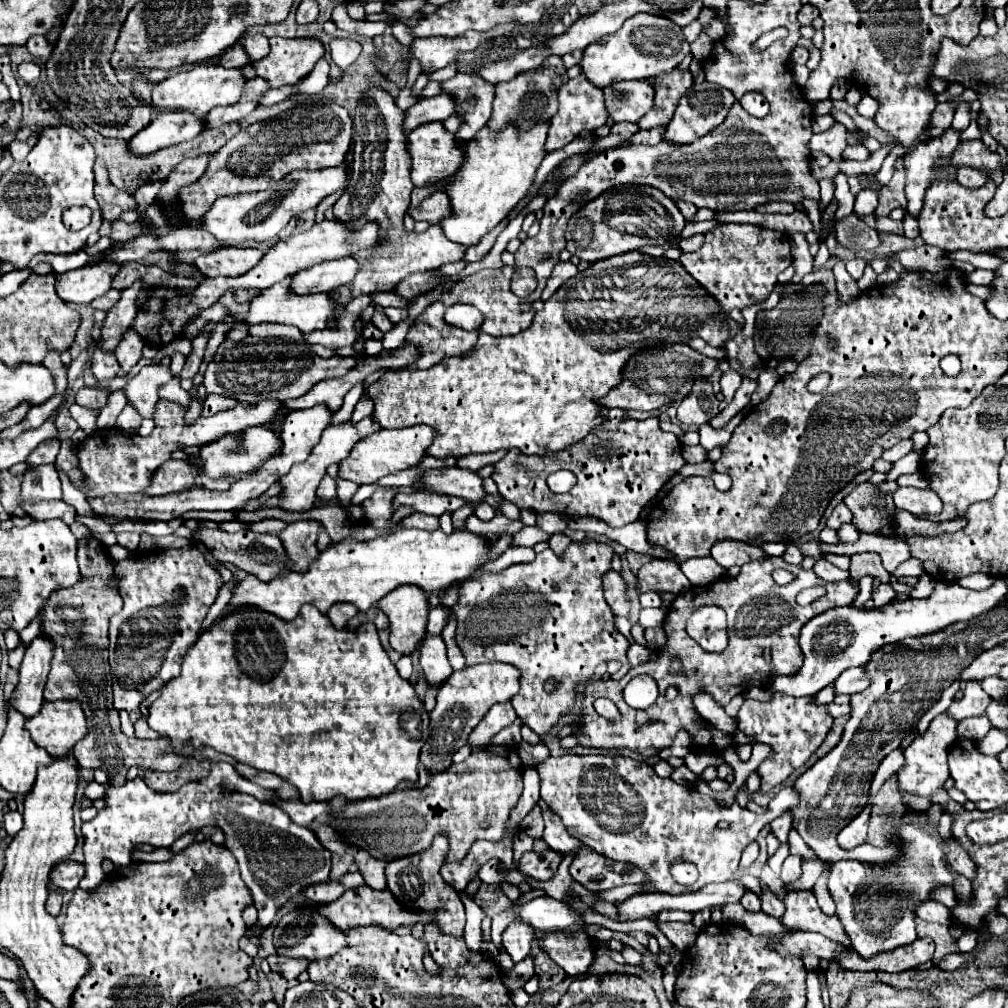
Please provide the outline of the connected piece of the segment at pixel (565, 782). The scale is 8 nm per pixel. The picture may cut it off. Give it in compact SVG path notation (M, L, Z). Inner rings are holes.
M563 754L557 758L549 758L537 766L541 778L541 798L543 802L563 820L569 834L579 838L583 846L603 854L615 862L627 862L637 866L645 880L641 882L641 894L683 894L683 886L671 880L669 868L675 858L685 858L699 868L701 884L707 882L725 882L735 878L741 850L751 844L761 828L765 828L773 818L777 818L783 810L791 808L797 802L797 796L791 786L783 786L779 794L771 800L769 812L757 814L747 808L739 808L737 804L731 808L719 808L709 796L697 792L693 786L677 784L671 778L659 778L653 768L645 762L633 760L629 756L575 756ZM719 822L729 822L729 830L717 828Z

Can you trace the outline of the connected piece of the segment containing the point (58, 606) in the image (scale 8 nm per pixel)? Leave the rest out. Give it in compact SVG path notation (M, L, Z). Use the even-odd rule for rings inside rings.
M87 536L87 538L77 540L77 546L79 546L79 564L83 564L81 580L71 588L55 590L55 594L51 594L51 598L47 598L47 606L43 606L41 616L39 616L39 618L43 618L41 634L51 634L51 640L55 642L55 658L59 658L57 654L65 654L63 662L61 662L61 658L59 660L53 658L49 680L45 686L45 700L67 698L67 700L81 702L89 732L83 740L79 740L75 744L73 754L83 768L99 768L99 770L107 772L109 786L121 786L123 782L127 782L127 770L133 764L139 764L141 768L159 768L161 772L173 772L185 762L185 758L175 750L175 746L169 742L169 738L159 736L155 740L129 740L119 728L119 714L111 702L113 692L111 692L111 670L109 670L109 662L107 662L107 646L109 646L107 628L109 628L109 618L123 608L123 600L119 596L119 588L111 586L113 560L109 558L105 544L95 540L93 536Z

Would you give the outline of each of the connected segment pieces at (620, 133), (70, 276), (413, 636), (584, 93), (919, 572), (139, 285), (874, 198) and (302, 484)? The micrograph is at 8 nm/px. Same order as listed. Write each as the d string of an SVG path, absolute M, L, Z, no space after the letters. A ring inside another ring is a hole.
M627 122L613 124L611 134L597 140L597 148L615 148L615 146L623 144L627 138L631 138L631 134L635 134L637 130L639 130L637 124L627 124Z
M41 262L33 268L35 274L53 274L55 276L55 290L63 302L71 304L89 304L97 296L103 296L111 290L111 282L117 274L117 264L95 264L83 266L79 270L71 270L65 274L57 274L47 262Z
M399 586L377 602L389 618L389 642L399 654L411 654L427 632L427 594L417 586Z
M583 76L567 80L559 88L559 112L555 114L555 118L549 124L549 134L547 134L547 142L545 142L547 154L567 146L583 130L595 130L595 128L603 126L607 122L607 118L609 118L609 114L607 114L607 108L605 108L603 90L595 90L595 86L591 82L587 82L587 78L583 78Z
M909 558L909 560L905 560L903 564L899 564L899 568L897 568L897 578L901 578L901 576L923 576L923 566L917 562L917 558Z
M143 280L133 282L129 288L125 288L121 292L119 302L107 312L105 326L103 326L103 336L99 340L99 346L105 352L113 352L115 346L119 344L121 336L129 330L129 326L131 326L131 322L133 322L133 318L137 314L137 298L139 298L139 292L145 286L147 284Z
M865 189L856 195L854 212L858 215L869 215L878 205L879 194L876 191Z
M371 416L361 420L359 424L345 422L345 424L337 424L337 426L327 426L327 430L323 430L323 438L319 440L319 444L311 450L311 456L305 462L295 464L291 468L291 472L279 480L279 484L283 488L279 492L279 508L285 510L285 512L309 512L313 508L313 502L315 502L317 484L325 476L327 466L329 464L339 464L343 458L347 458L347 454L351 452L355 442L359 442L363 436L379 432L379 430L381 428L375 422L371 422Z

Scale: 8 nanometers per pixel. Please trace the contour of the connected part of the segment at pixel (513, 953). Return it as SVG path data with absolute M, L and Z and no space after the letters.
M519 920L511 922L503 932L503 946L513 962L521 962L529 954L533 940L535 940L535 930Z

